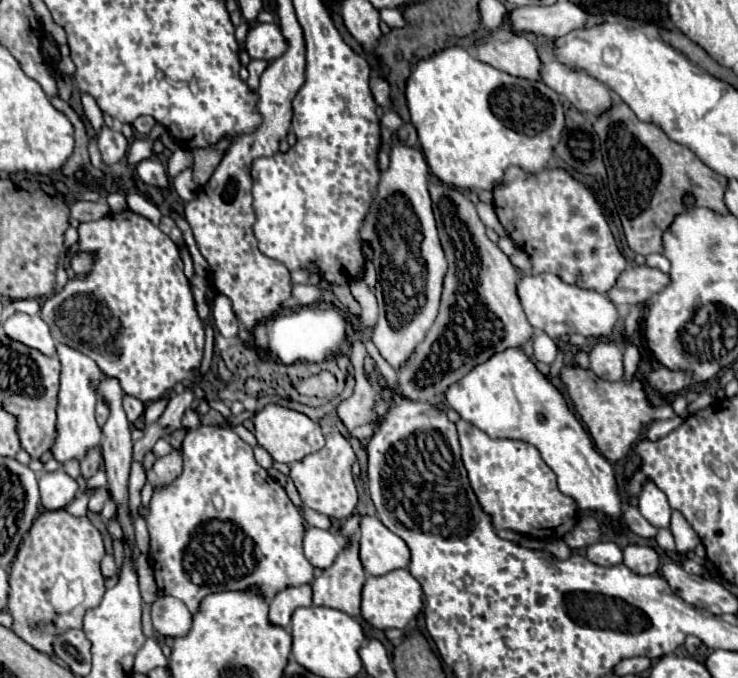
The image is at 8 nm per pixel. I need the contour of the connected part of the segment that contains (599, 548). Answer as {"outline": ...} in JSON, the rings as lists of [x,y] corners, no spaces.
{"outline":[[[599,541],[599,543],[593,543],[591,547],[587,547],[587,559],[595,561],[597,565],[603,565],[603,567],[613,567],[613,565],[623,563],[623,553],[615,543]]]}

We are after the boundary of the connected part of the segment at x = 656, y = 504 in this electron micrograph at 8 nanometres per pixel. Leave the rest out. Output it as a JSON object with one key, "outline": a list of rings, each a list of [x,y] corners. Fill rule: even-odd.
{"outline":[[[651,481],[645,483],[645,489],[639,495],[639,511],[653,527],[657,529],[671,527],[671,507],[667,503],[667,497]]]}

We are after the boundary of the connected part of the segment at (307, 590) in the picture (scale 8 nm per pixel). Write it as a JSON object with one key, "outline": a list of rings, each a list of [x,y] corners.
{"outline":[[[287,587],[275,595],[275,599],[269,603],[269,621],[271,625],[289,627],[291,613],[297,607],[309,607],[311,605],[311,587]]]}

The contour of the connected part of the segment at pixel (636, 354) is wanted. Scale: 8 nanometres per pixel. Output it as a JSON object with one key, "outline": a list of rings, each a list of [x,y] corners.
{"outline":[[[627,344],[627,347],[623,353],[624,377],[627,382],[632,381],[641,359],[641,350],[633,344]]]}

